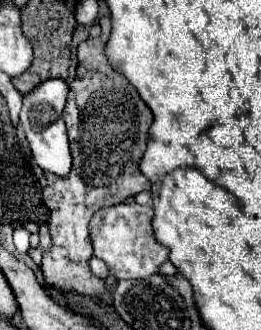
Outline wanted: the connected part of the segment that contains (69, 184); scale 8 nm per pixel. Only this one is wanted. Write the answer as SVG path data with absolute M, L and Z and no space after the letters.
M105 16L99 20L101 24L101 36L99 38L87 38L77 46L77 56L79 56L79 66L77 66L77 76L71 82L67 106L65 106L65 124L69 132L69 144L73 152L73 168L67 178L59 178L53 174L47 176L47 186L43 188L43 200L47 208L53 206L53 220L49 222L49 232L53 236L53 248L43 254L43 276L45 282L55 286L57 290L65 292L75 292L79 296L101 296L107 292L107 284L103 278L97 278L91 268L89 260L93 258L93 242L89 238L89 222L95 216L95 212L115 206L125 202L127 198L133 198L135 194L149 190L151 182L141 174L139 162L147 150L149 142L149 128L153 124L153 112L145 102L139 98L139 92L123 74L119 74L107 60L105 56L105 42L109 40L111 34L111 18Z

